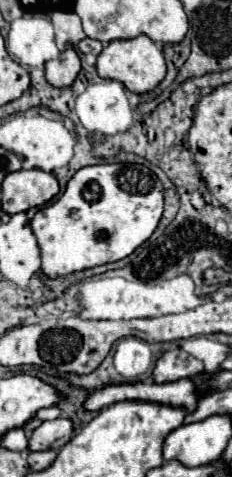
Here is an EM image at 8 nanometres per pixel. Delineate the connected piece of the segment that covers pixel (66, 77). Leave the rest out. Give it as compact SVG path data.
M68 47L66 51L60 53L58 59L52 59L44 65L44 75L50 85L64 87L64 85L72 85L80 69L82 67L80 67L78 53L74 51L74 47Z

